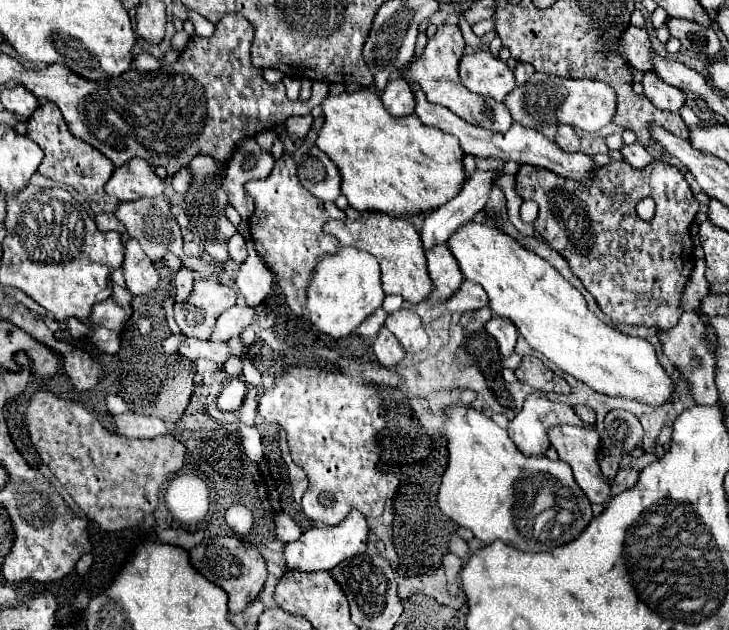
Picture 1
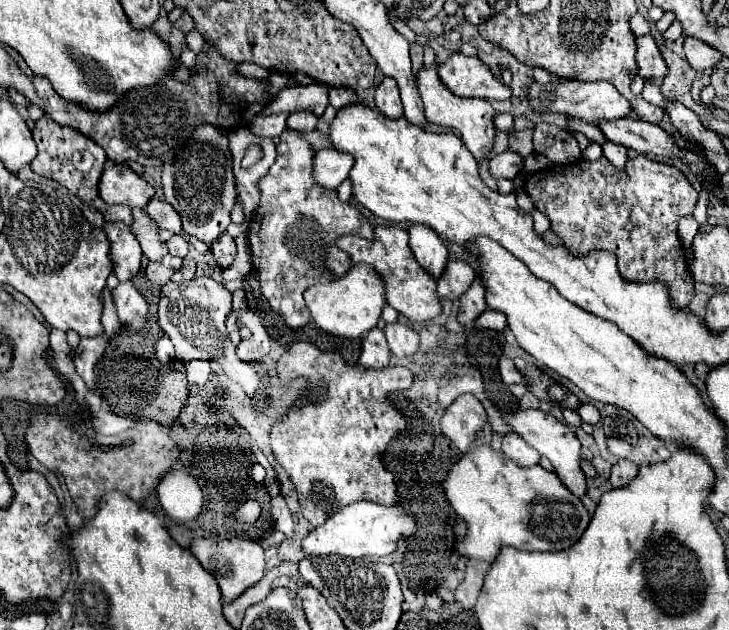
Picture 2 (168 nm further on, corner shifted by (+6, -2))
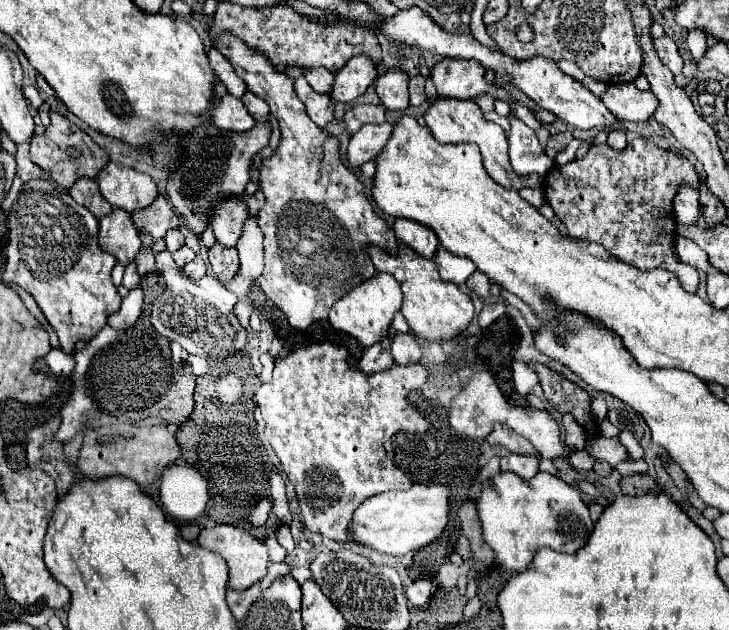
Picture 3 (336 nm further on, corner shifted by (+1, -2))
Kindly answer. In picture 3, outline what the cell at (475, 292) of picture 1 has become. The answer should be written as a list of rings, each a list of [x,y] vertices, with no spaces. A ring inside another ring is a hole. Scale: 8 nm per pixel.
[[[441,245],[437,247],[437,253],[433,255],[433,263],[437,265],[443,279],[457,283],[457,285],[463,285],[467,281],[467,277],[475,271],[475,265],[471,263],[471,259],[457,257]]]

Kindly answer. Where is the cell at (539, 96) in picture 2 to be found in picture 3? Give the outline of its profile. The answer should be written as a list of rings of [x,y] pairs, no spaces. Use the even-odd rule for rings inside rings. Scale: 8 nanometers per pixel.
[[[633,83],[609,85],[601,101],[617,119],[627,119],[635,123],[653,117],[659,105],[651,91],[639,91]]]

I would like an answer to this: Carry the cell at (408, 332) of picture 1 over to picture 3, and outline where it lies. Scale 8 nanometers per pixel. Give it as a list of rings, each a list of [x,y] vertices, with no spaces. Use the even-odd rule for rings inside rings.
[[[397,333],[391,343],[391,355],[397,365],[417,363],[421,359],[421,345],[411,333]]]

